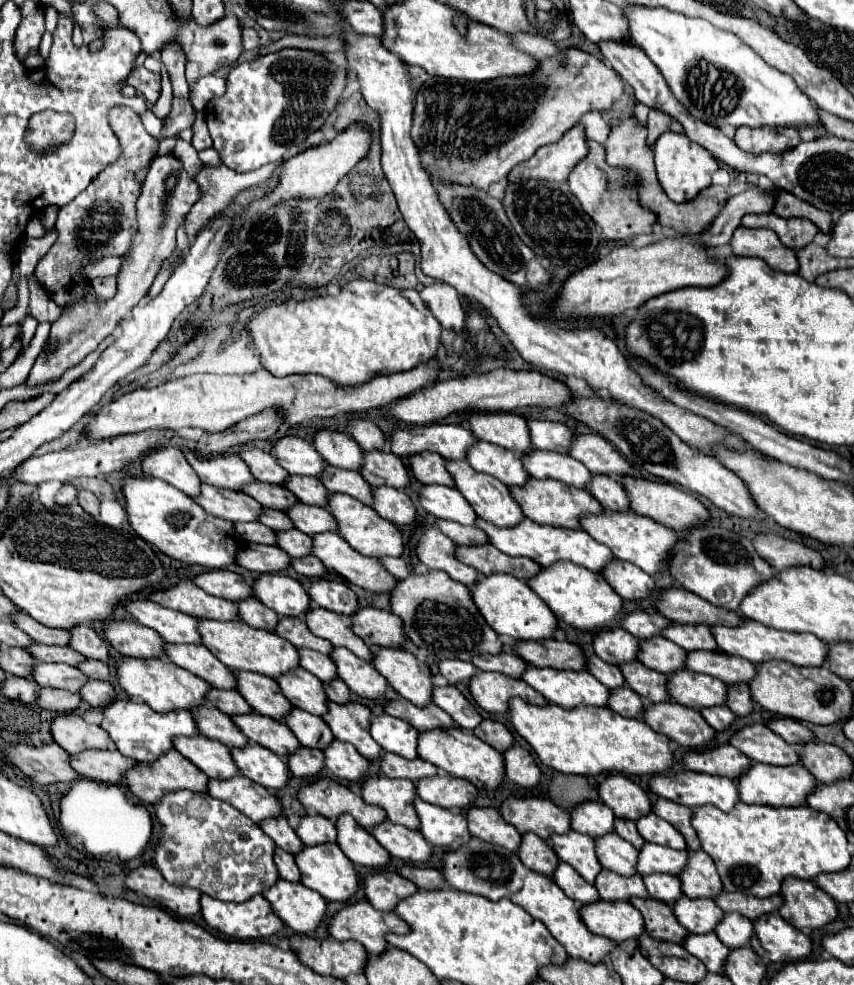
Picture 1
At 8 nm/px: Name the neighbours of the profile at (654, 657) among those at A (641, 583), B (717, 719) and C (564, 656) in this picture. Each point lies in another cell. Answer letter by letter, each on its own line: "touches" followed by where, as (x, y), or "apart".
A: apart
B: apart
C: apart

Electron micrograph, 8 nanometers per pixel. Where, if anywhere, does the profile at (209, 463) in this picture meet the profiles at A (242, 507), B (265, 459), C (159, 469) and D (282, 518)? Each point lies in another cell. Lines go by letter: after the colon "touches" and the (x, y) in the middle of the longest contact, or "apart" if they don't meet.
A: touches (222, 487)
B: touches (246, 464)
C: touches (191, 465)
D: apart

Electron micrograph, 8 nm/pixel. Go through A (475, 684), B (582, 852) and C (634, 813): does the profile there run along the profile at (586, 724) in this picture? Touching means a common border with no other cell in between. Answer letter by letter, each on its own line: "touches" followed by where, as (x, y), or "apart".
A: touches (524, 700)
B: apart
C: touches (619, 773)

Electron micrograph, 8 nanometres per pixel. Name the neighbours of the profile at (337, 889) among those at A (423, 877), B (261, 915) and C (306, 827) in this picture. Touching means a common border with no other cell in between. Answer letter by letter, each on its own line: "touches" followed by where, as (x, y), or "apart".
A: apart
B: apart
C: touches (321, 844)

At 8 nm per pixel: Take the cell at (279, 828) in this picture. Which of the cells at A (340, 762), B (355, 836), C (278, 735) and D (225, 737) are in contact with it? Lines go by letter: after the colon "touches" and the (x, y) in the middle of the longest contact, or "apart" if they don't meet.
A: apart
B: apart
C: apart
D: apart

